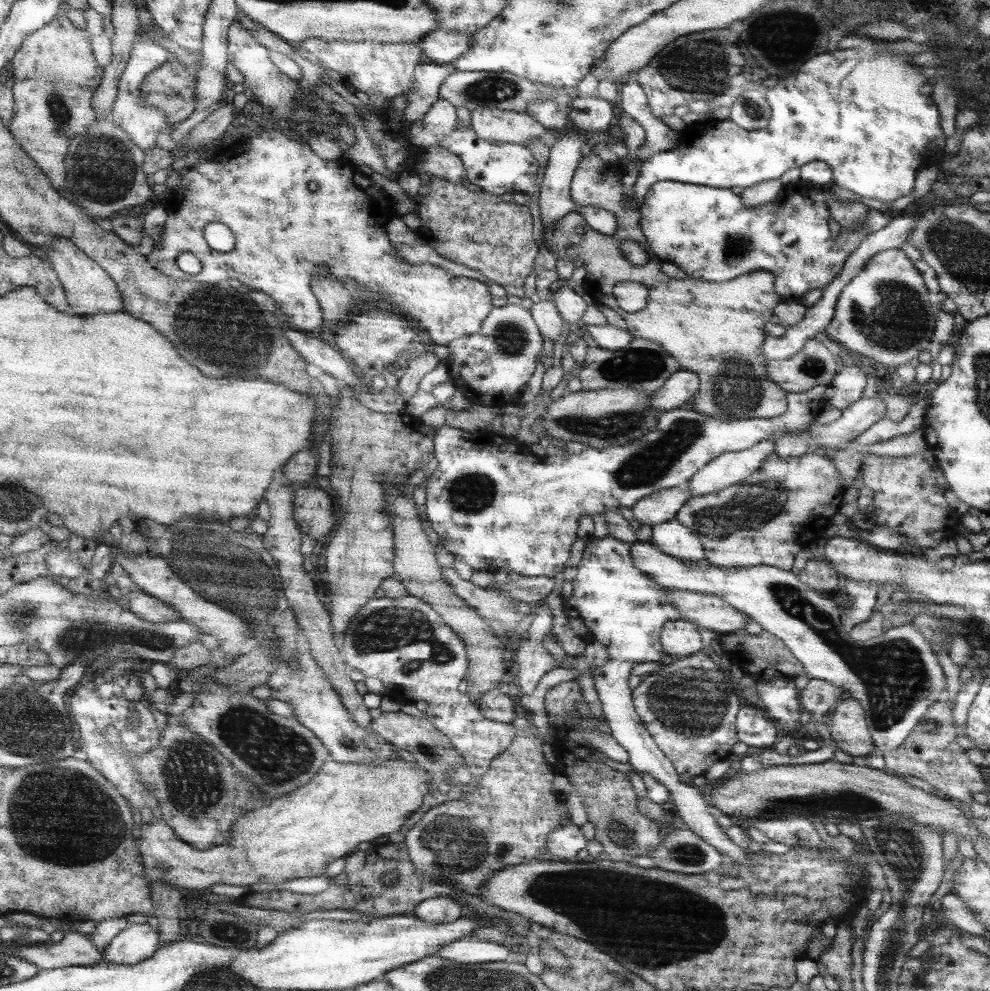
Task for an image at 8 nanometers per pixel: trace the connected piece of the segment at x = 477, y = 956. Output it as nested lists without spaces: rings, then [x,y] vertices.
[[[475,936],[461,939],[454,944],[447,944],[445,948],[440,948],[436,952],[436,957],[458,964],[515,962],[514,949],[510,946],[499,946]]]

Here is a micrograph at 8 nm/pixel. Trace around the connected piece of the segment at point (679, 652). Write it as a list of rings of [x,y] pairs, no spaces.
[[[682,619],[664,623],[659,640],[662,652],[671,657],[687,656],[703,649],[697,627]]]

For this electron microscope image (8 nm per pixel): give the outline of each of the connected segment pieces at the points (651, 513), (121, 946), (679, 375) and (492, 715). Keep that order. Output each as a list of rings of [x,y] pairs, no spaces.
[[[669,488],[652,492],[649,496],[640,498],[633,506],[633,520],[640,525],[656,525],[674,518],[675,513],[687,499],[691,498],[687,490],[681,488]]]
[[[147,922],[129,924],[106,946],[98,965],[140,964],[157,953],[160,942],[160,932],[156,925]]]
[[[679,370],[664,380],[664,384],[650,394],[649,405],[657,413],[679,409],[697,393],[698,377],[691,372]]]
[[[498,688],[485,690],[485,694],[477,700],[478,708],[487,720],[494,720],[503,724],[510,724],[515,716],[513,709],[517,703],[513,693],[503,694]]]

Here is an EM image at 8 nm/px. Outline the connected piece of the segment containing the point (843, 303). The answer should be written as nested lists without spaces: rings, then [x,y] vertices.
[[[901,249],[873,254],[839,291],[823,334],[880,372],[892,371],[927,350],[934,332],[936,307],[927,300],[919,270]]]

